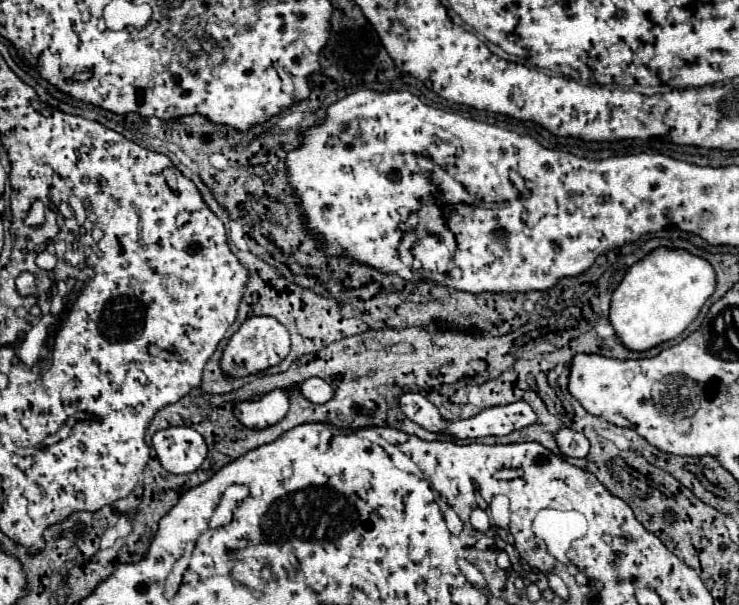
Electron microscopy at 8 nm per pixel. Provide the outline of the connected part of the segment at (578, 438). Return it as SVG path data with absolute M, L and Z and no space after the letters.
M561 429L555 435L555 439L557 439L561 453L567 455L567 457L585 457L591 449L589 439L583 433L573 431L573 429Z

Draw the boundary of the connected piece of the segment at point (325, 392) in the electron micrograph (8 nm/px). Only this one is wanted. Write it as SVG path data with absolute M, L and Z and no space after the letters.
M319 377L307 379L307 381L301 385L301 393L303 393L309 401L319 403L319 405L323 405L323 403L327 403L327 401L331 401L331 399L335 397L335 389L333 389L329 383L325 383L323 379L319 379Z

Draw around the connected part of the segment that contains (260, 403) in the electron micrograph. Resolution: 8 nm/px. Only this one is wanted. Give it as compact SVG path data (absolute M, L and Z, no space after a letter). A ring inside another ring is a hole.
M275 389L257 401L235 403L233 415L247 429L265 429L265 427L281 421L285 417L287 409L289 409L287 393L281 389Z

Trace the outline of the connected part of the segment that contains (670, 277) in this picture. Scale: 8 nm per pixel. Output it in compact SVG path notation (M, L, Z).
M657 247L633 263L611 297L609 321L625 347L645 351L681 335L715 291L713 265L685 249Z

